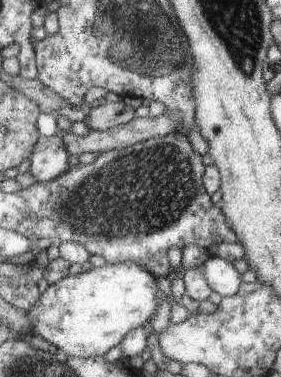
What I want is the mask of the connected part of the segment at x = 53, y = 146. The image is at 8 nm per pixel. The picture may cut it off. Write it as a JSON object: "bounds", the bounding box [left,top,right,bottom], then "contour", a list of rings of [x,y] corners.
{"bounds":[30,136,70,182],"contour":[[[42,136],[30,160],[30,173],[37,182],[54,181],[70,169],[70,153],[63,138]]]}

